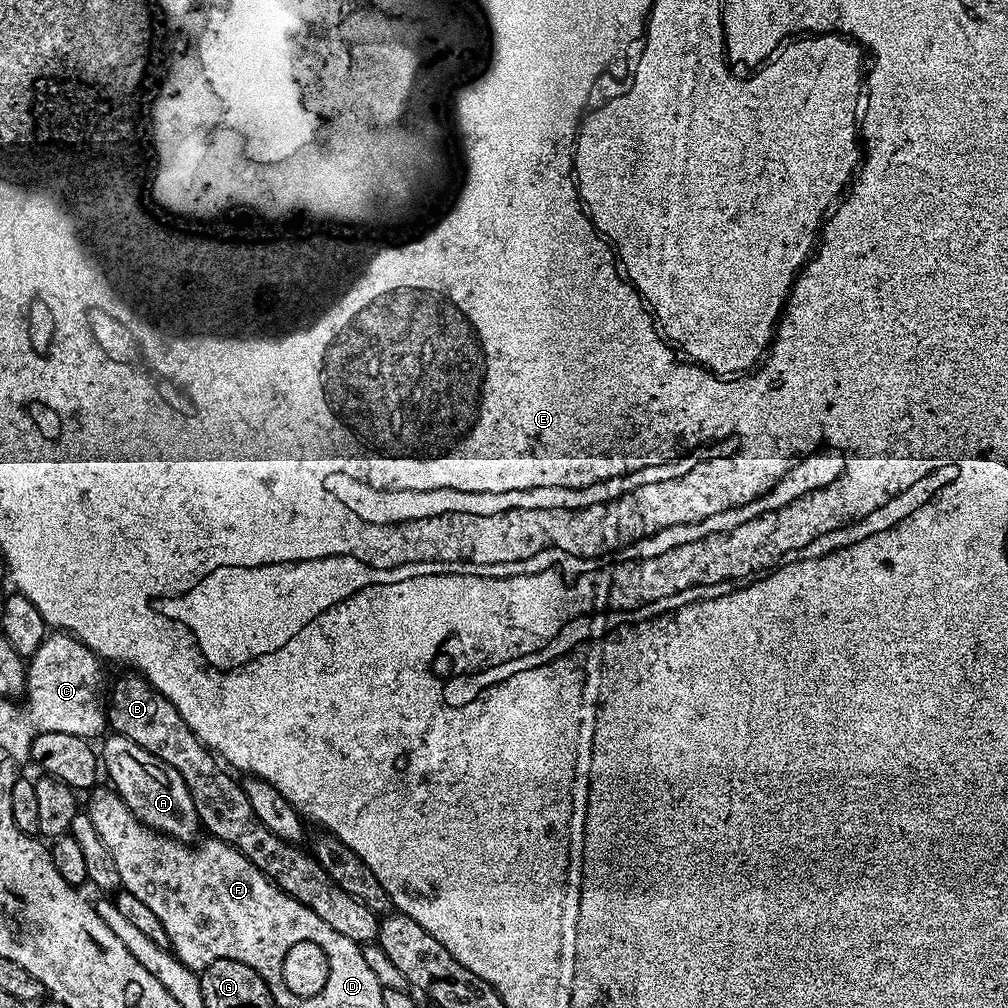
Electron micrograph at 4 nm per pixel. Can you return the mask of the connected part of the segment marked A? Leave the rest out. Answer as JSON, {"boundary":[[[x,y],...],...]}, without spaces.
{"boundary":[[[108,734],[103,737],[104,752],[102,748],[102,768],[108,771],[111,787],[116,789],[117,794],[126,802],[126,806],[134,813],[139,820],[148,828],[154,828],[158,832],[163,832],[166,836],[171,836],[173,840],[188,842],[195,834],[196,828],[201,827],[200,819],[194,806],[194,798],[178,770],[174,766],[166,766],[150,750],[142,750],[138,742],[130,742],[130,738]]]}

